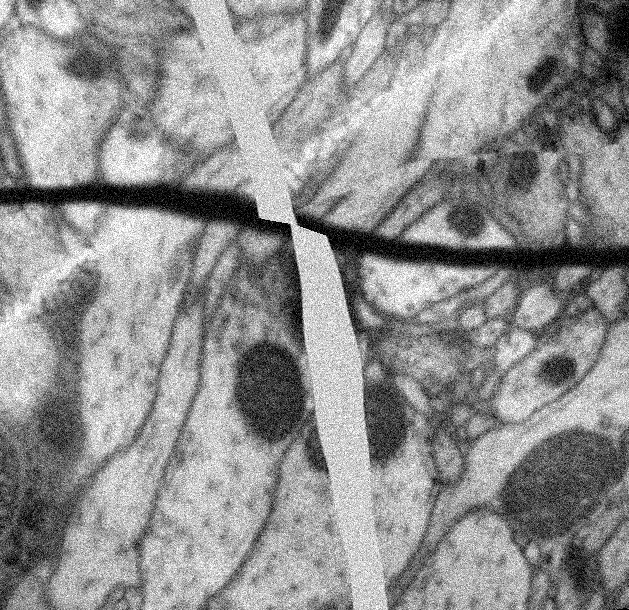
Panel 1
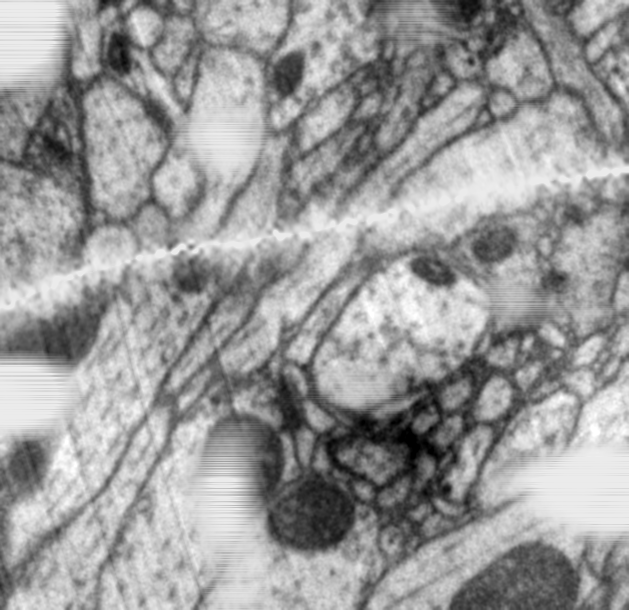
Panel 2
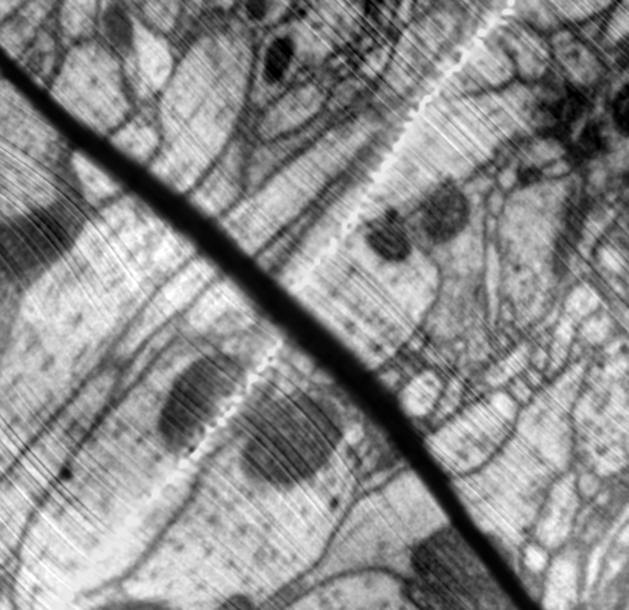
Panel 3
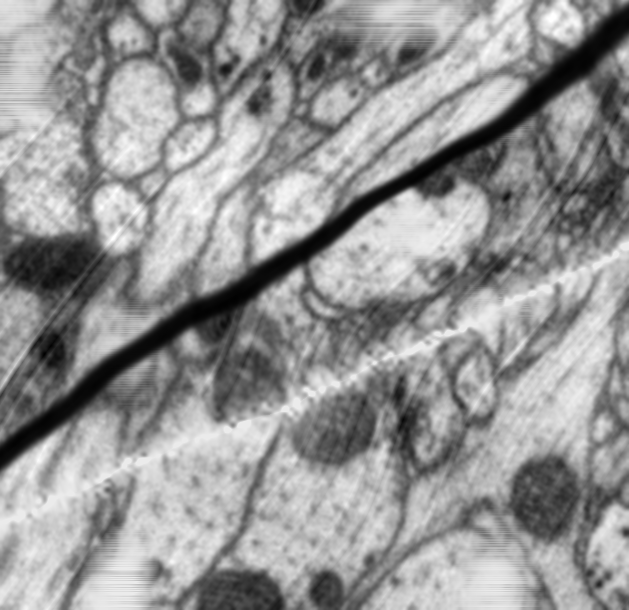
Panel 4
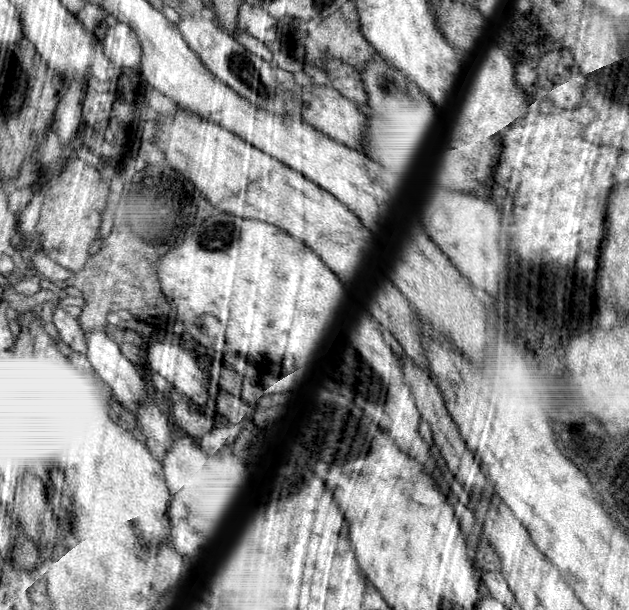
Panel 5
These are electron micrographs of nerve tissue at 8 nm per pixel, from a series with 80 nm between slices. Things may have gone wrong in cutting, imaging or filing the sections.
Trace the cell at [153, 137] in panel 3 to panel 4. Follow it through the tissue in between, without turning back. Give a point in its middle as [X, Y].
[194, 139]

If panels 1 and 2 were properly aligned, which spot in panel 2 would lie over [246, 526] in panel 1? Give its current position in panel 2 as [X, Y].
[200, 579]

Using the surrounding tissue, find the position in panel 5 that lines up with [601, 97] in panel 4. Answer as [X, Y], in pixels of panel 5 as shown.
[34, 195]

